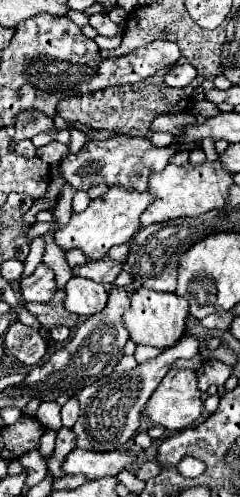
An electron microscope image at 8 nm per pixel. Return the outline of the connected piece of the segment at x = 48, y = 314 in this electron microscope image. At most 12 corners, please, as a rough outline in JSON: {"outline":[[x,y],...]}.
{"outline":[[57,290],[53,302],[31,304],[27,310],[37,316],[43,328],[75,328],[79,316],[63,306],[65,292]]}

